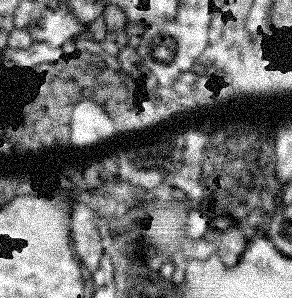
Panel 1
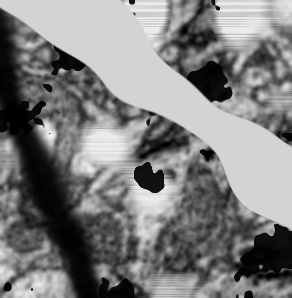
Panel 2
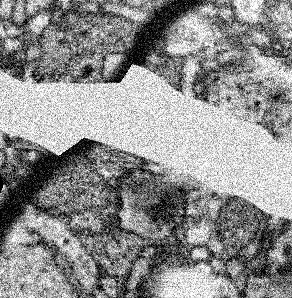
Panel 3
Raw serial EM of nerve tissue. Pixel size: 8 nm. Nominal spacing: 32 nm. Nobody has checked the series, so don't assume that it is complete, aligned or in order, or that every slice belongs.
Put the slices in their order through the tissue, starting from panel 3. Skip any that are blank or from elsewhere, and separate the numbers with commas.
3, 2, 1

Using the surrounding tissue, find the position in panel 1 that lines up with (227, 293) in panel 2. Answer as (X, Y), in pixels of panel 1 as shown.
(267, 267)

